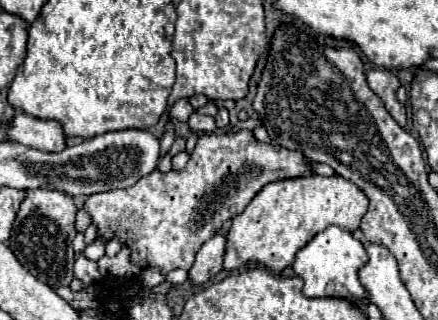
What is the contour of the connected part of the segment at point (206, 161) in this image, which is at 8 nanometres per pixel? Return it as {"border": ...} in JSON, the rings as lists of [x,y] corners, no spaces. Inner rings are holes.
{"border":[[[239,130],[235,134],[203,134],[197,140],[197,146],[181,172],[167,172],[161,174],[159,170],[143,176],[135,186],[109,190],[101,194],[93,194],[85,202],[85,210],[91,214],[93,222],[97,224],[99,234],[107,240],[113,236],[131,250],[131,258],[135,264],[157,266],[165,274],[175,268],[189,270],[195,262],[195,254],[203,242],[213,238],[213,234],[225,226],[233,216],[241,214],[243,208],[253,200],[253,196],[273,180],[285,180],[295,176],[311,174],[307,168],[307,160],[299,152],[285,150],[281,146],[261,144],[255,140],[251,130]]]}

